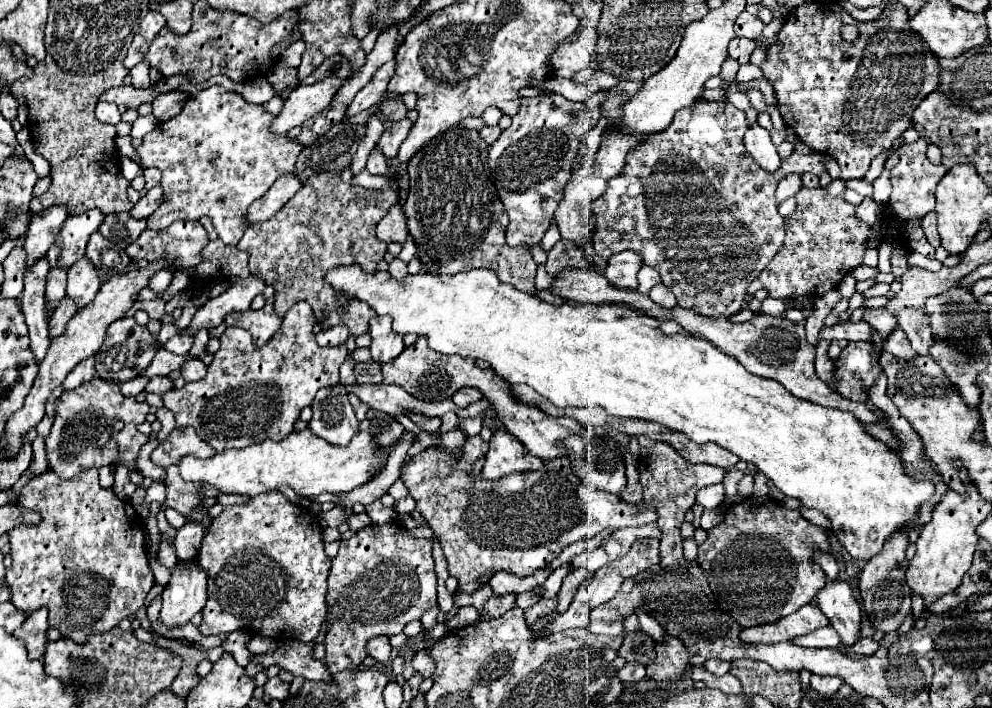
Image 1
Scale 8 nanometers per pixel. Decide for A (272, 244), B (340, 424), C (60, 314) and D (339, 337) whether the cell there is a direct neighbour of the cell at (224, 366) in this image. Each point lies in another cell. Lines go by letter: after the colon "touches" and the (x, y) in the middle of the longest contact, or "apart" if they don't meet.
A: touches (308, 304)
B: touches (321, 388)
C: apart
D: touches (325, 346)

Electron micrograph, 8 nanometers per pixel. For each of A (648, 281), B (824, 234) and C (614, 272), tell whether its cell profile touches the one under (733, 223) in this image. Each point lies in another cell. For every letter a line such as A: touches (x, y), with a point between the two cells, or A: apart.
A: touches (656, 270)
B: touches (777, 250)
C: touches (624, 251)

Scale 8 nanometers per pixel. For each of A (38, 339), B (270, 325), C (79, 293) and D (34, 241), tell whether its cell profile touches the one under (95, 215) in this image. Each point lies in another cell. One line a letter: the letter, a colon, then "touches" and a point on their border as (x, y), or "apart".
A: touches (48, 262)
B: apart
C: touches (76, 261)
D: touches (56, 234)

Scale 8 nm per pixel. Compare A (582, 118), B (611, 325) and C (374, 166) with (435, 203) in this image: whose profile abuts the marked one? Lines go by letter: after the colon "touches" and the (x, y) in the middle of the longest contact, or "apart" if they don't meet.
A: touches (502, 203)
B: touches (484, 268)
C: apart

